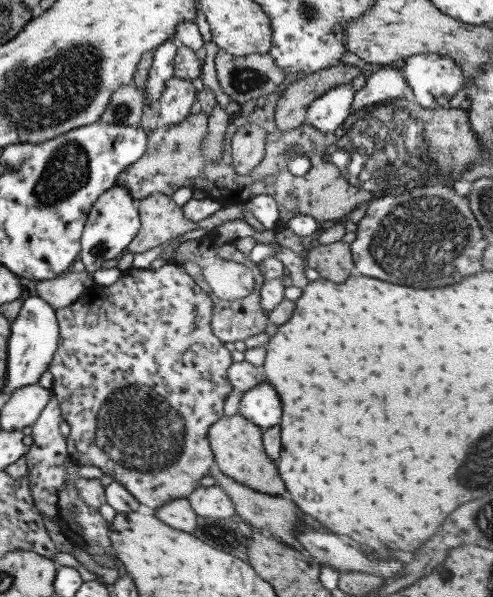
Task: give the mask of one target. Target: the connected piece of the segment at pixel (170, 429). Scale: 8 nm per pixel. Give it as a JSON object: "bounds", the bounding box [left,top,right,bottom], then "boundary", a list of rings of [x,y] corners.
{"bounds":[49,261,233,510],"boundary":[[[167,261],[158,269],[141,269],[131,266],[122,272],[118,280],[109,286],[86,286],[83,293],[70,306],[55,309],[60,328],[58,350],[49,365],[54,375],[51,392],[58,399],[64,420],[70,425],[67,450],[70,458],[78,465],[97,466],[110,474],[113,480],[125,486],[140,504],[156,510],[159,506],[175,498],[188,498],[196,490],[202,477],[209,476],[210,470],[216,467],[215,456],[210,447],[208,429],[224,415],[224,402],[233,389],[228,379],[227,370],[233,363],[231,352],[225,343],[214,336],[211,328],[213,302],[210,295],[200,288],[199,284],[185,271],[182,263]]]}

